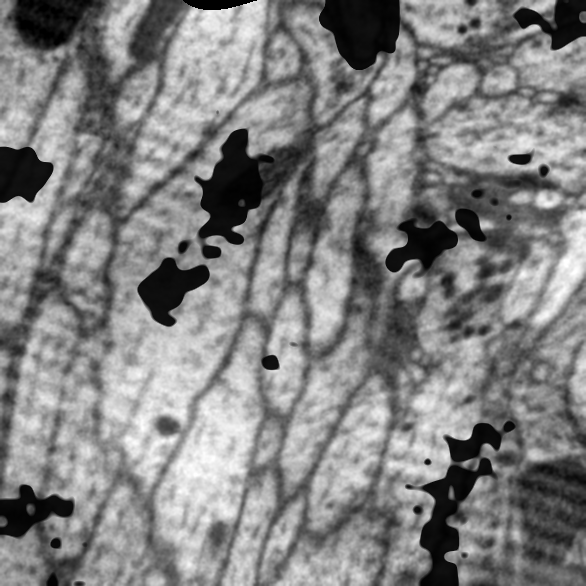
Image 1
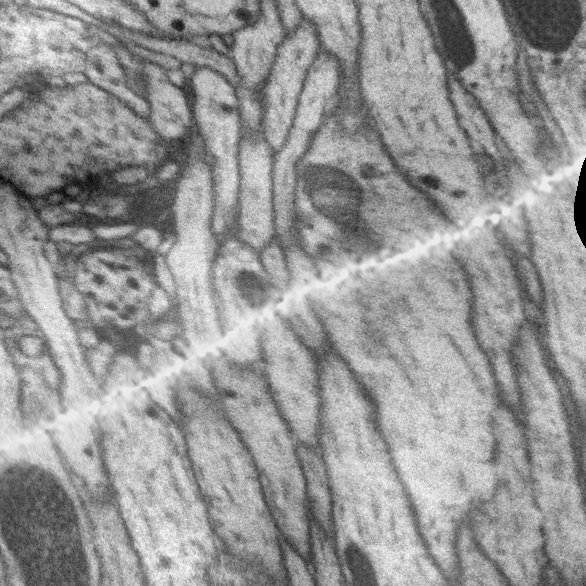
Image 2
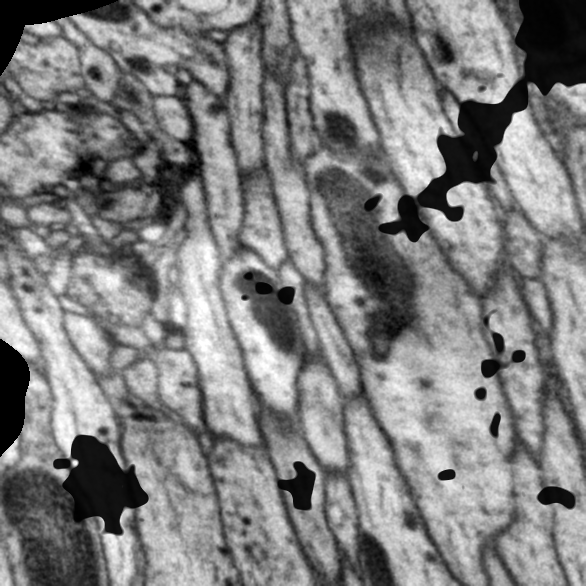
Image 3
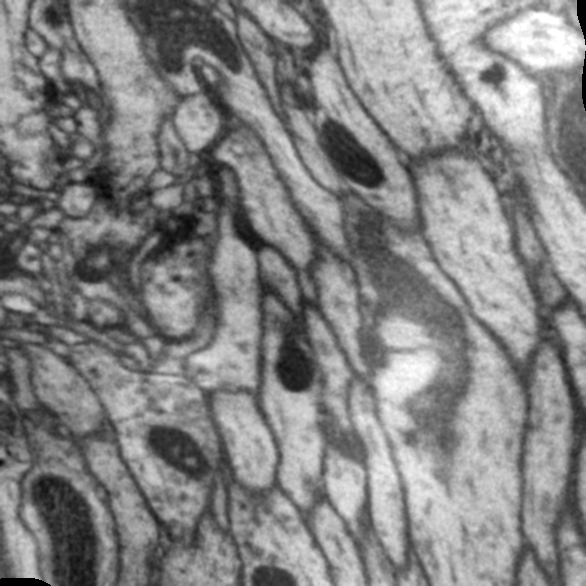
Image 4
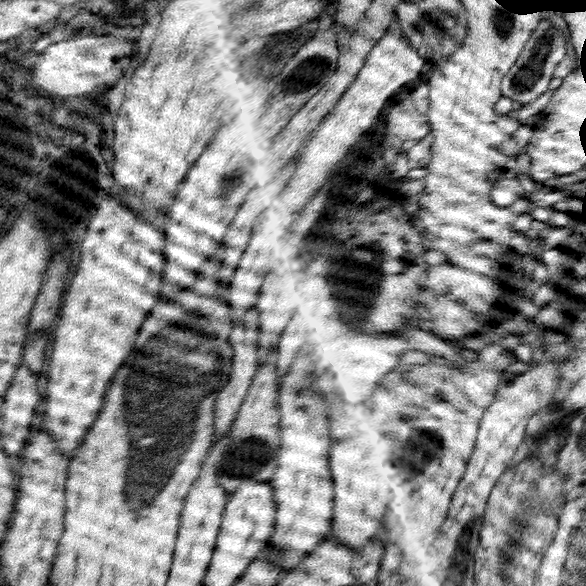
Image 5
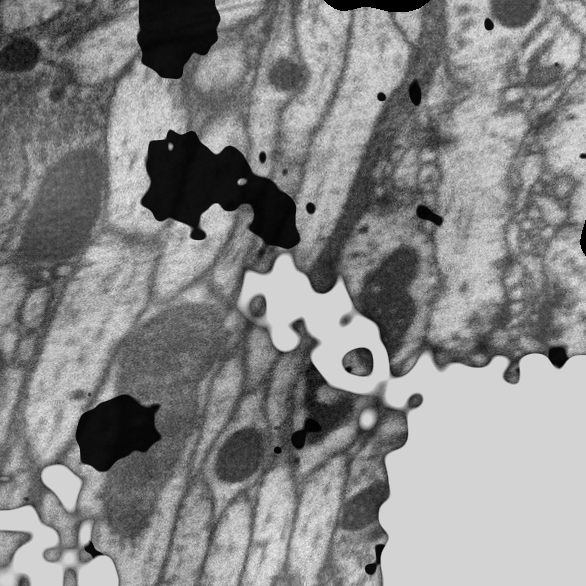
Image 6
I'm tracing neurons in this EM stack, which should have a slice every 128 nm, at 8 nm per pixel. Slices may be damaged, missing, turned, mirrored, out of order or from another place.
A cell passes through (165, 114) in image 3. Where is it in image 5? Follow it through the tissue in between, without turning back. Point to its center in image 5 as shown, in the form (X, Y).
(404, 121)

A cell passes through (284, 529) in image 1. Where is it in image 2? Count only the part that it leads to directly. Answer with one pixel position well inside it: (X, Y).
(300, 583)

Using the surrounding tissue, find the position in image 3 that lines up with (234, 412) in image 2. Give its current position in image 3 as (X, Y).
(258, 413)

